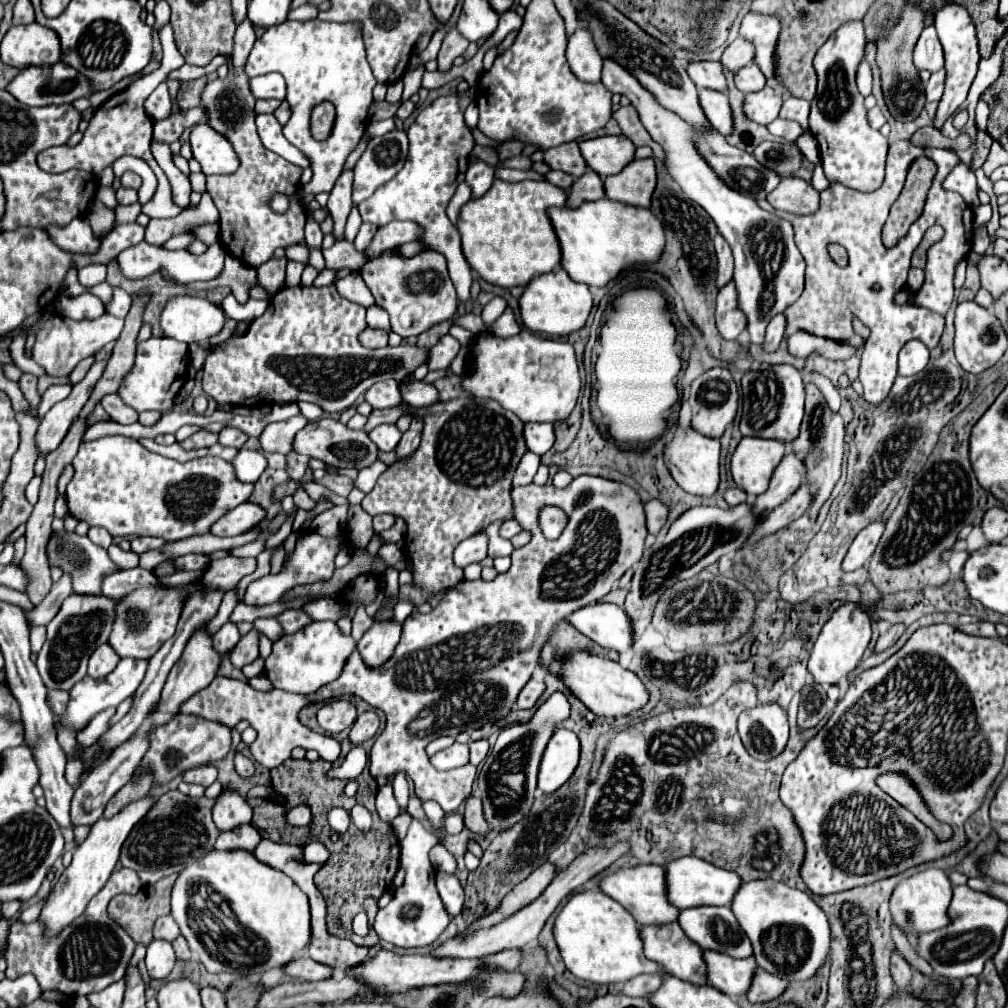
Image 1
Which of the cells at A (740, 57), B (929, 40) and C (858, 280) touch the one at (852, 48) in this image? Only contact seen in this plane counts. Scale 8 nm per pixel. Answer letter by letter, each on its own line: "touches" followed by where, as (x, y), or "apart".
A: apart
B: apart
C: touches (867, 191)

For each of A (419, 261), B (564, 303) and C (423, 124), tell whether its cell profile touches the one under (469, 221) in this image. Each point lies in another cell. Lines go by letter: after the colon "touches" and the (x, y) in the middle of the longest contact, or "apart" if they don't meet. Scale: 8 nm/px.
A: apart
B: touches (540, 275)
C: touches (462, 249)

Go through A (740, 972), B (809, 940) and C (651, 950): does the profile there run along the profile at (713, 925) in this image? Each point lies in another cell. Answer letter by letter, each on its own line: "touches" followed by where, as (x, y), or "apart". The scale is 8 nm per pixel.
A: touches (728, 955)
B: touches (742, 929)
C: touches (689, 937)

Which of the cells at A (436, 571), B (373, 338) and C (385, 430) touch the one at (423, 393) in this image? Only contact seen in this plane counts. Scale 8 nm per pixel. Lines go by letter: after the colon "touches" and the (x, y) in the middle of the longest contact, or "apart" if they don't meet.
A: touches (426, 406)
B: apart
C: apart

